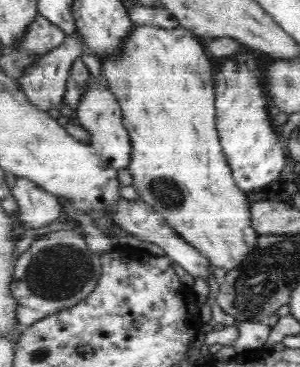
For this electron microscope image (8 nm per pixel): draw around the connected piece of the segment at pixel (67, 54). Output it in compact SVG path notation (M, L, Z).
M78 31L75 34L66 35L64 41L58 46L51 49L45 56L40 56L37 62L33 62L23 76L19 78L20 89L23 90L29 103L32 103L37 109L48 110L60 109L62 100L66 94L66 82L71 70L73 61L86 52L82 38Z

